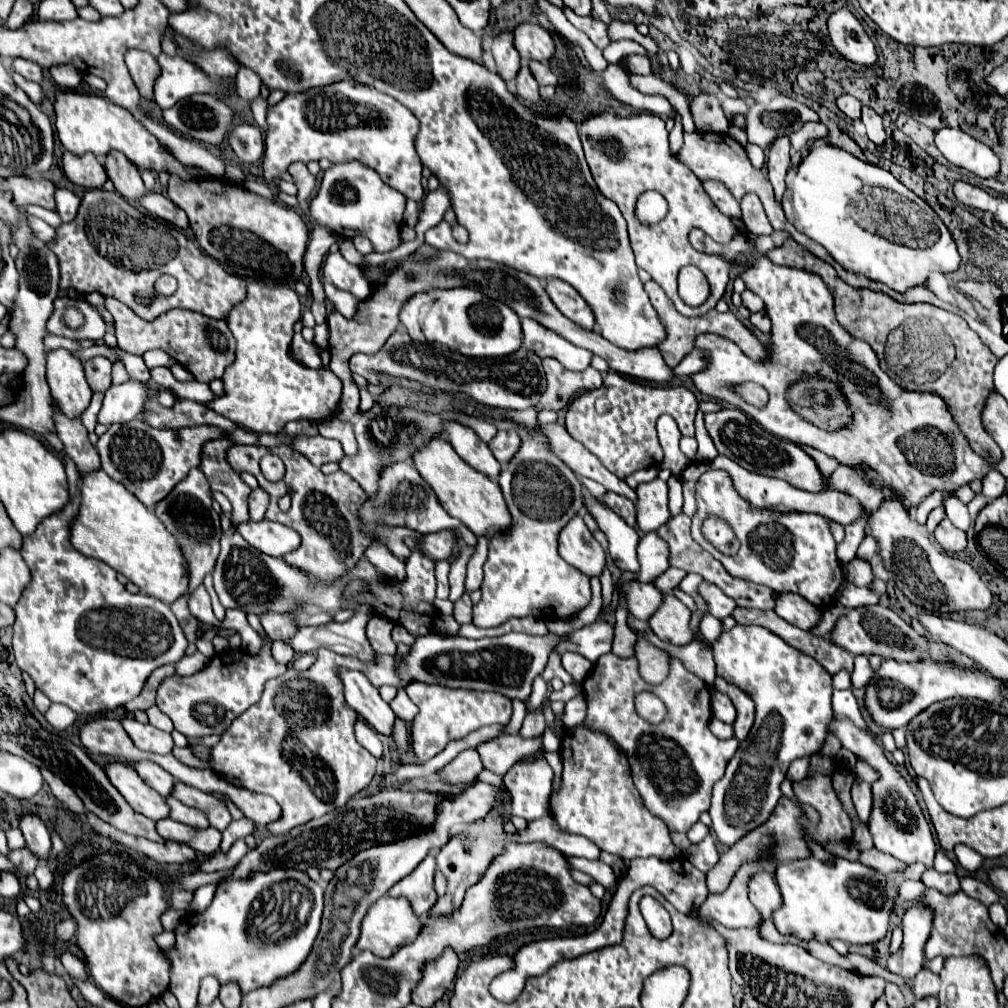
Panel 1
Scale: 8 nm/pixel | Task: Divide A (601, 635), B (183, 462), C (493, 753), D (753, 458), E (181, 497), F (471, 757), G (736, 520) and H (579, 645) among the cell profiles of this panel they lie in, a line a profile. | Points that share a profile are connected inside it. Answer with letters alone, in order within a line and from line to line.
A H
B
C
D
E
F
G

